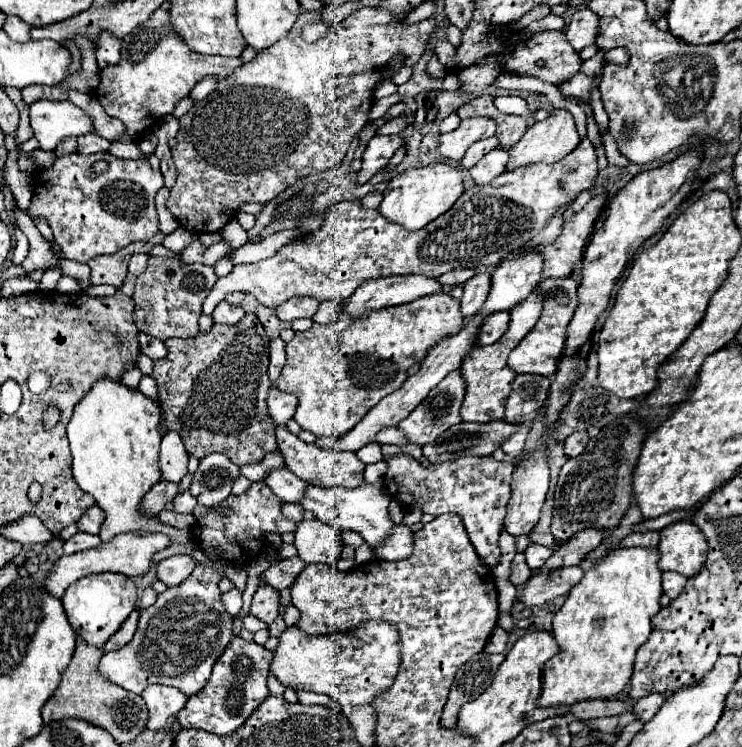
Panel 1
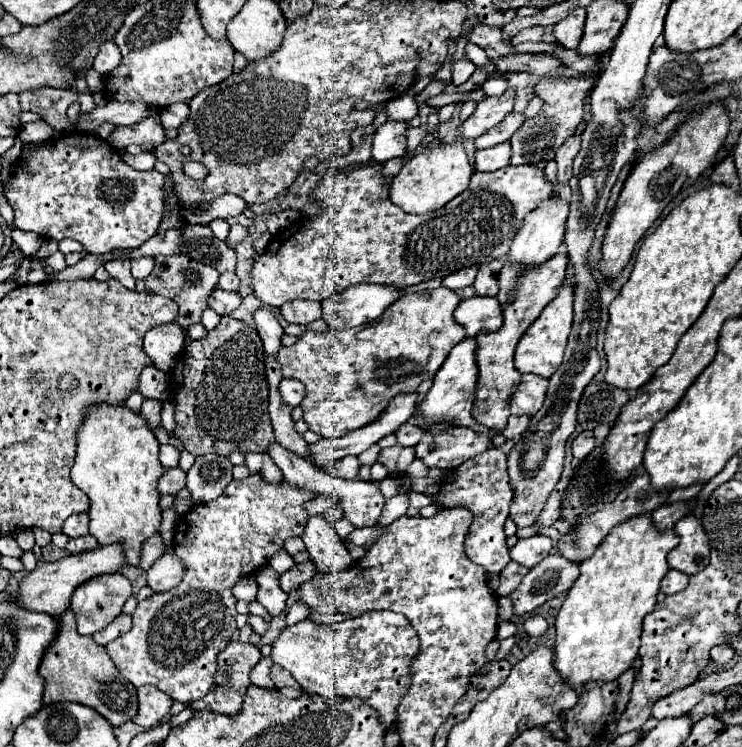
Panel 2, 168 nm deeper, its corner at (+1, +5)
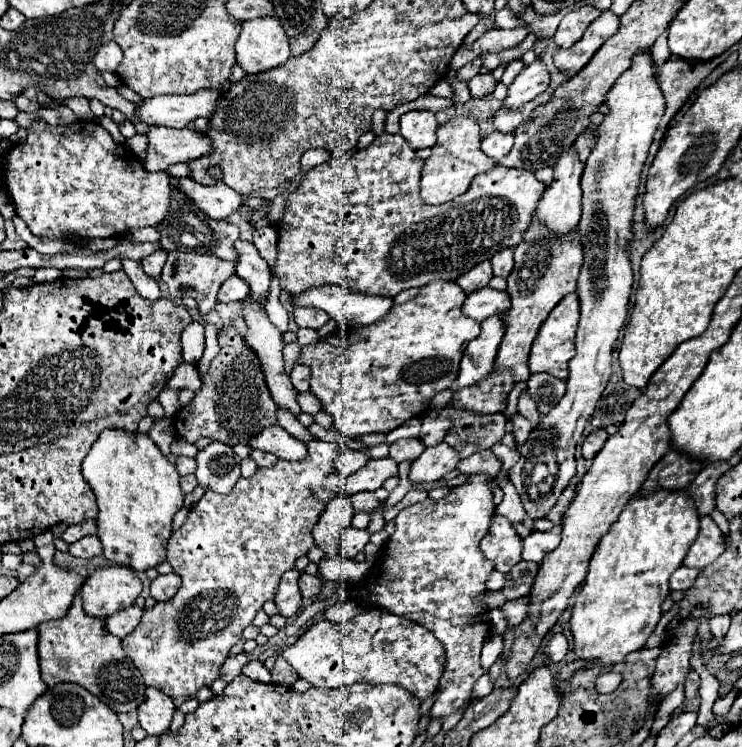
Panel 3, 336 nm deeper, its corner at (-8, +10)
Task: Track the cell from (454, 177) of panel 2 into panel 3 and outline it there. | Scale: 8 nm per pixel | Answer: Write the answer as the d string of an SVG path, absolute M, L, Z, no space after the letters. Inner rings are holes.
M455 116L447 124L437 128L437 142L433 148L433 154L425 160L423 172L421 172L421 198L425 204L445 204L461 194L467 192L471 180L491 170L495 164L489 156L485 156L479 148L481 136L479 126L473 118L467 116Z

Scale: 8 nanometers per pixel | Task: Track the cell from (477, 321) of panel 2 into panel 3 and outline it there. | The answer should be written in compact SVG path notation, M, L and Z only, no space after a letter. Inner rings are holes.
M485 286L467 296L467 300L463 304L463 314L477 322L483 322L489 316L505 314L505 310L509 310L509 304L511 304L511 300L509 300L507 292L499 292L499 290Z

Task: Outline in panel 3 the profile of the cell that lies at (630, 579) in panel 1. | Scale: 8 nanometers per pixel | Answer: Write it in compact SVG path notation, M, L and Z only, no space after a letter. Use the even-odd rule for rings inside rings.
M653 492L645 498L633 498L611 524L609 532L601 538L599 546L593 552L589 562L587 578L577 594L573 616L571 616L571 634L573 634L573 652L583 656L587 662L599 660L601 664L617 664L625 660L627 654L641 650L655 630L661 618L661 604L669 594L669 576L681 566L689 544L697 538L699 532L699 514L685 492Z

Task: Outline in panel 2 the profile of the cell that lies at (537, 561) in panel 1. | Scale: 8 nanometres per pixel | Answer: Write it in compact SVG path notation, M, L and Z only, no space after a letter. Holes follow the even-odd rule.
M534 535L528 539L520 539L512 549L510 549L510 557L512 561L532 569L534 565L538 565L542 559L546 559L552 553L552 539L542 537L542 535Z

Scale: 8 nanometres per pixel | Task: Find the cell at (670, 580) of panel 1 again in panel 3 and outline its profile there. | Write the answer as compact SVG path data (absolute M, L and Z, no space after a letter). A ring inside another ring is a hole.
M679 566L673 574L671 574L671 590L687 590L693 586L695 578L699 576L697 568L687 568L687 566Z

